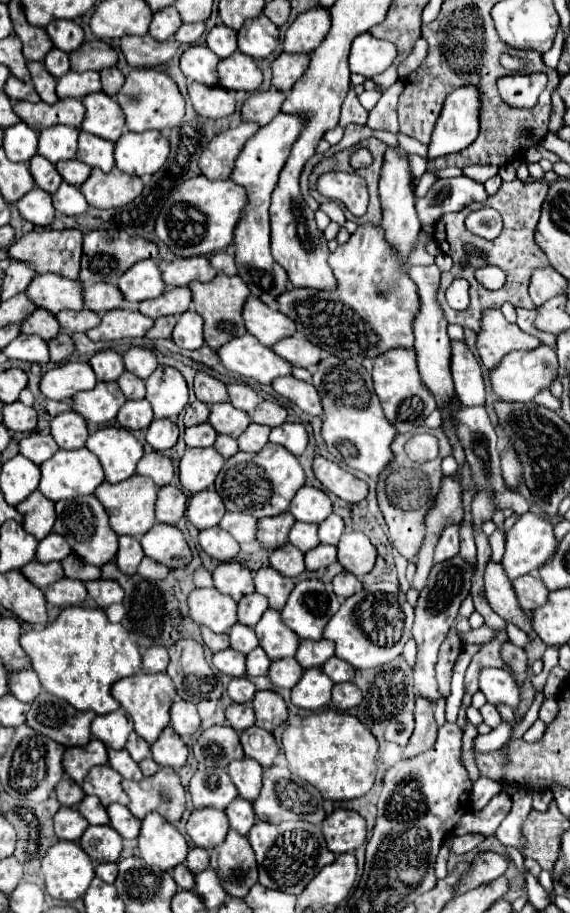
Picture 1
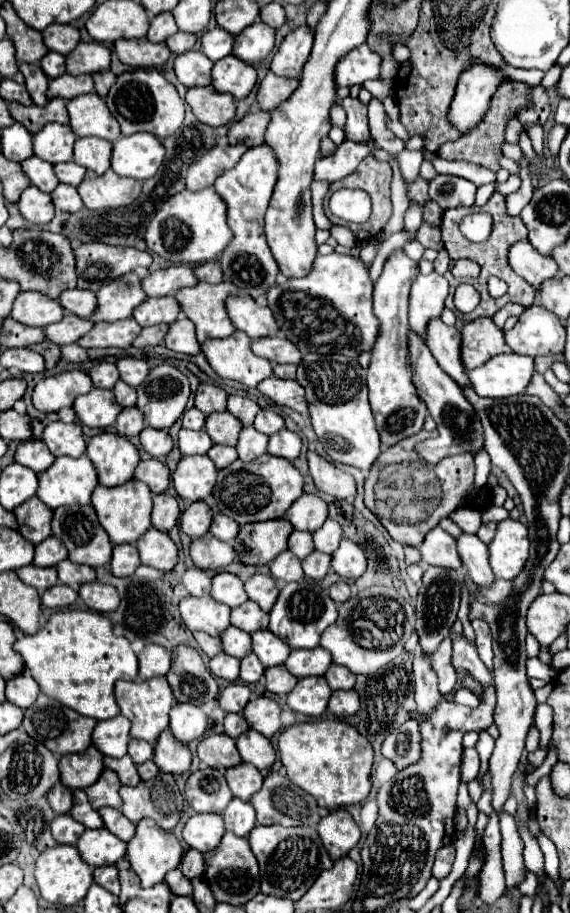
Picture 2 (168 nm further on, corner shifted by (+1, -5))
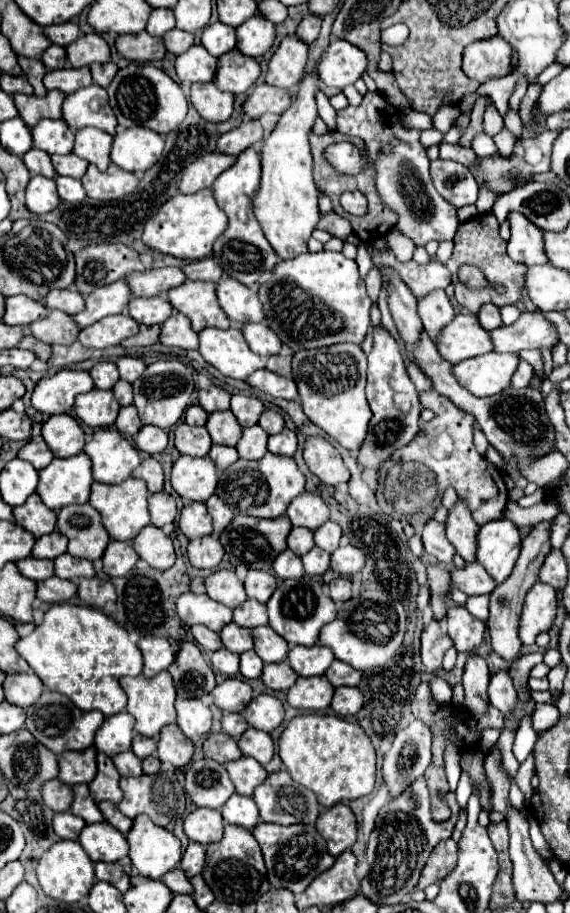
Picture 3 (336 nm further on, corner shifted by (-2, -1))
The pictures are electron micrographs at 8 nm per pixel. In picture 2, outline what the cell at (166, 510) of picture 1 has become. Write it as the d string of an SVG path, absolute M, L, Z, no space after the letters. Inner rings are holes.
M156 494L154 496L154 510L152 510L152 526L168 532L170 528L174 528L178 524L180 518L180 508L174 496L170 494Z

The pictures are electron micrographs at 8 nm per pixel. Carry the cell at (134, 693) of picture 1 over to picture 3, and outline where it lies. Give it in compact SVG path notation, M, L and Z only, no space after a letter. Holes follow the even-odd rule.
M159 672L153 678L123 676L119 682L121 682L121 688L125 690L125 694L129 696L127 712L135 716L135 732L139 732L141 736L157 738L163 726L176 722L177 716L173 704L175 704L177 692L175 690L175 683L171 680L169 672Z

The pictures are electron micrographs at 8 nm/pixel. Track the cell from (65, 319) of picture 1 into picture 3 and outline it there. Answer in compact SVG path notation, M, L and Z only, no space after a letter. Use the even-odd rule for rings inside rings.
M51 310L45 318L29 324L31 334L47 344L73 344L79 328L73 318L61 310Z

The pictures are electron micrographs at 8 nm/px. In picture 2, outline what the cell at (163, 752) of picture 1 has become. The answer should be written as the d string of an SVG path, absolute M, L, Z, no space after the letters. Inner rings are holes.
M164 730L154 746L154 762L162 772L184 774L190 768L190 750L170 730Z

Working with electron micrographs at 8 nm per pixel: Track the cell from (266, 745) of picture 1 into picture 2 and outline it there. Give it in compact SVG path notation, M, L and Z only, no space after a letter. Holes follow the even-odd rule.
M248 730L236 740L236 746L240 750L240 756L244 762L254 764L258 770L270 770L270 766L276 760L276 752L270 744L270 740L254 730Z

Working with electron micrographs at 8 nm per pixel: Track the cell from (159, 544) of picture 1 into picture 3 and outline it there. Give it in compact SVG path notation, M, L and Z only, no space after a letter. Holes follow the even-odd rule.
M149 524L145 526L137 538L133 538L135 552L141 560L145 560L155 570L167 570L175 562L175 550L171 540L163 534L161 528Z

